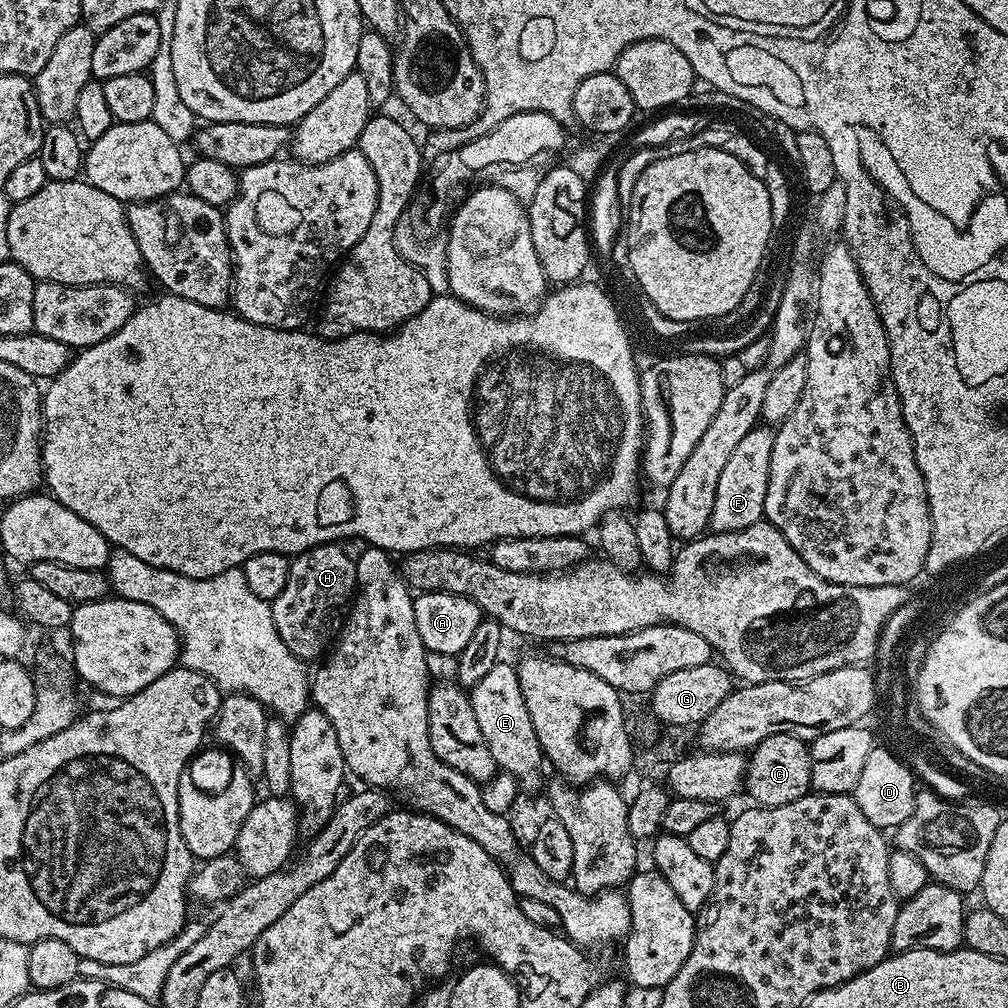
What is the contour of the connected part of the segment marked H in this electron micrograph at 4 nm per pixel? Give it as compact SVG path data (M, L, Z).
M336 542L319 544L291 557L286 587L270 602L278 638L290 646L299 660L312 662L315 656L323 657L329 651L357 591L356 561L340 548L343 547Z

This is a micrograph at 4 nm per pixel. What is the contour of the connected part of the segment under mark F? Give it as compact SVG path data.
M757 426L742 437L738 446L734 446L730 462L726 462L718 478L718 490L714 493L714 510L708 523L712 532L746 530L746 526L754 526L764 520L766 486L770 482L770 454L774 450L775 437L771 427Z

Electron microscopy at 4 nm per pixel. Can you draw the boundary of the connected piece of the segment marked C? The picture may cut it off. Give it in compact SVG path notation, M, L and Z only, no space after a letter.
M770 734L770 738L751 749L744 769L744 788L759 807L786 806L786 802L798 802L798 798L809 795L812 759L808 750L809 745L794 734Z

